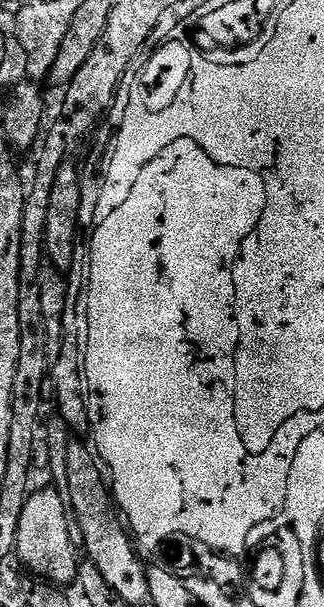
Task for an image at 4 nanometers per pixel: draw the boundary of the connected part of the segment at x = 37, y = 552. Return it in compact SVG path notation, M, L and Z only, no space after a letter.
M54 487L42 489L39 493L31 492L20 515L20 527L16 535L16 557L27 565L25 568L35 578L55 587L67 587L66 585L70 584L73 586L78 580L80 549L76 538L69 533L71 522L67 498L59 494Z

